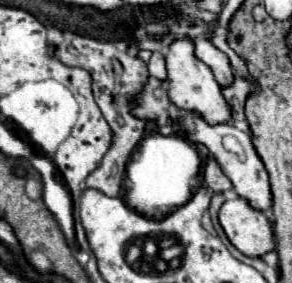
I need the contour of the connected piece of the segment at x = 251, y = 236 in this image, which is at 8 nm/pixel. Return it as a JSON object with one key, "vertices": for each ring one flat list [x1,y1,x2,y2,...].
{"vertices":[[245,198,225,200,219,210,219,222,229,242,245,256,263,256,275,248,269,218,265,212,251,208]]}

